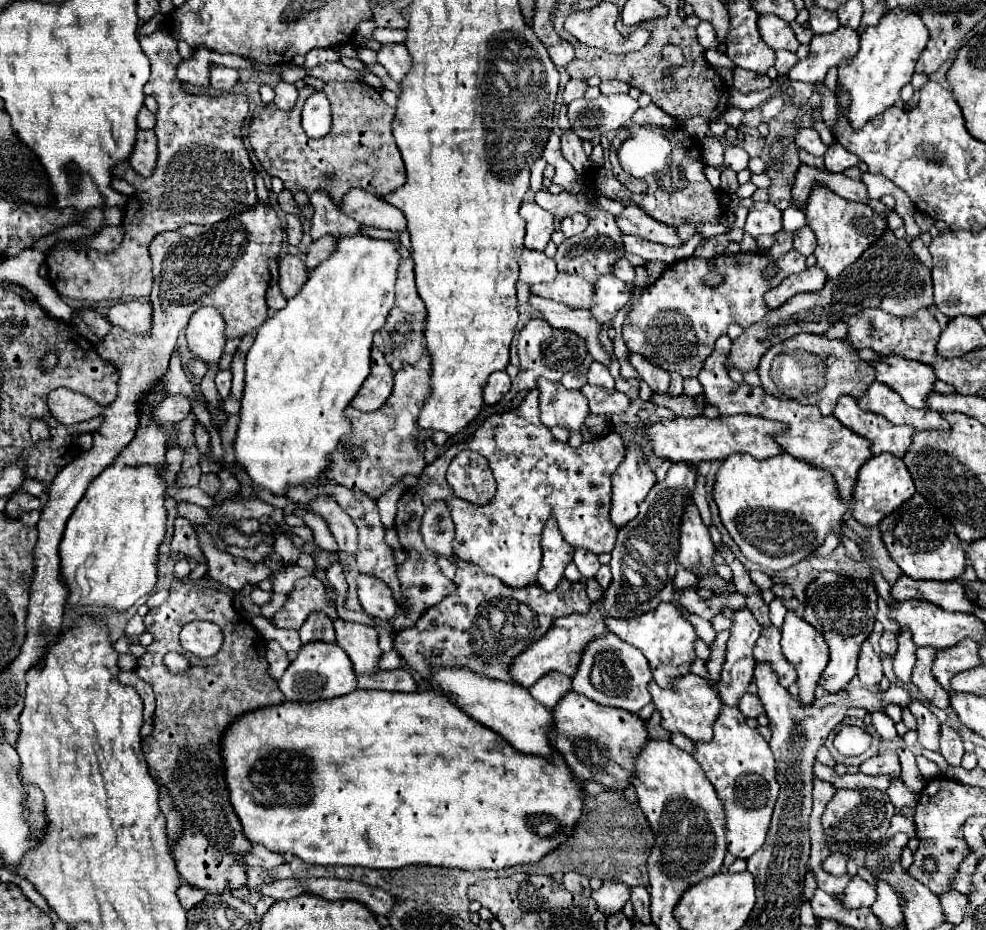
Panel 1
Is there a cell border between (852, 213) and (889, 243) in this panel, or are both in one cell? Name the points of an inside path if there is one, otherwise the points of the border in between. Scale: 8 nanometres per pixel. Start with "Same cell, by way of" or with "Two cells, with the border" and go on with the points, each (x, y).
Two cells, with the border (828, 279), (840, 277), (888, 228)

